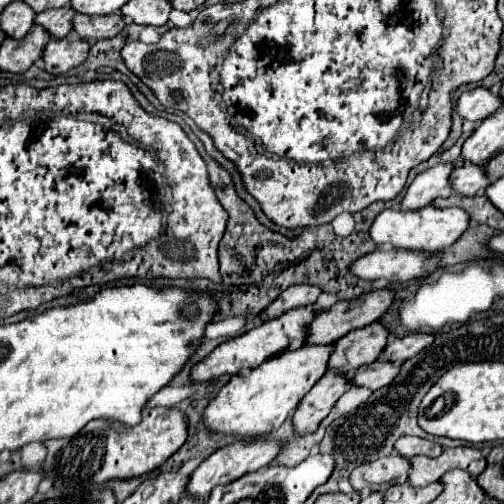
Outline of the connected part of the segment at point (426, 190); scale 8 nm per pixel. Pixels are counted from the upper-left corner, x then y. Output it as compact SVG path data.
M449 162L449 164L435 164L433 168L421 172L407 188L407 194L401 202L401 210L417 210L429 206L435 198L451 196L453 188L449 176L453 170L455 166Z

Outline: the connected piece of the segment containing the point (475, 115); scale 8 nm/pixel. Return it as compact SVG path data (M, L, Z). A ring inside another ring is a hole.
M477 86L473 90L467 90L461 94L459 102L457 102L457 112L471 122L481 122L487 116L491 116L497 108L501 108L503 102L499 98L499 94L493 94L489 88L485 86Z

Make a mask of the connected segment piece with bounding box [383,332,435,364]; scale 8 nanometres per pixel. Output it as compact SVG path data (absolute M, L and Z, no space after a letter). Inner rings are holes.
M417 332L417 334L407 334L403 338L393 338L387 348L383 350L385 360L393 362L393 364L403 364L405 360L413 358L415 354L419 354L425 346L429 346L433 342L433 334L425 334L425 332Z

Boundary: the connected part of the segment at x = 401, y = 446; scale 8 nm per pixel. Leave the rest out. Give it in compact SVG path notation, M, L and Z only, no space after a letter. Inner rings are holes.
M403 436L403 438L399 438L395 442L395 450L397 450L399 456L403 456L407 460L411 456L417 456L417 454L429 456L429 458L437 458L443 452L443 448L439 444L429 442L429 440L421 440L421 438L415 438L415 436Z

